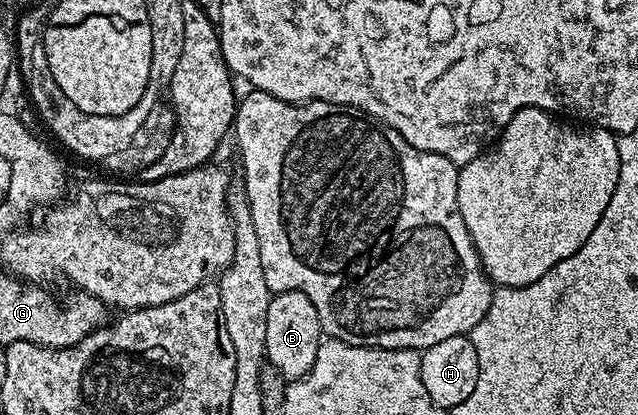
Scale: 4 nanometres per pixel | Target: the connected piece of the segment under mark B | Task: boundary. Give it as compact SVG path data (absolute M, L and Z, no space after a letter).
M278 291L270 301L270 309L266 313L266 359L278 369L285 379L302 379L314 365L314 357L318 357L318 349L322 342L322 332L318 321L318 309L310 302L310 297L301 291Z

